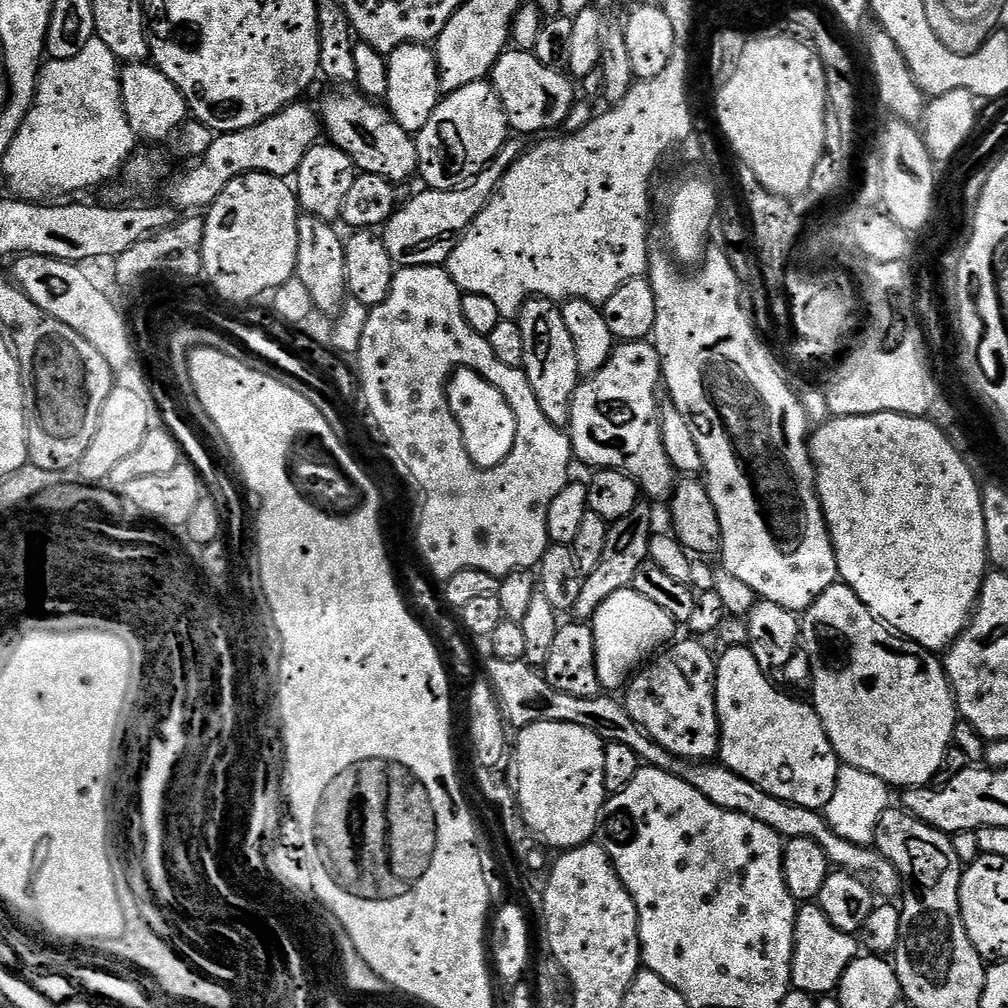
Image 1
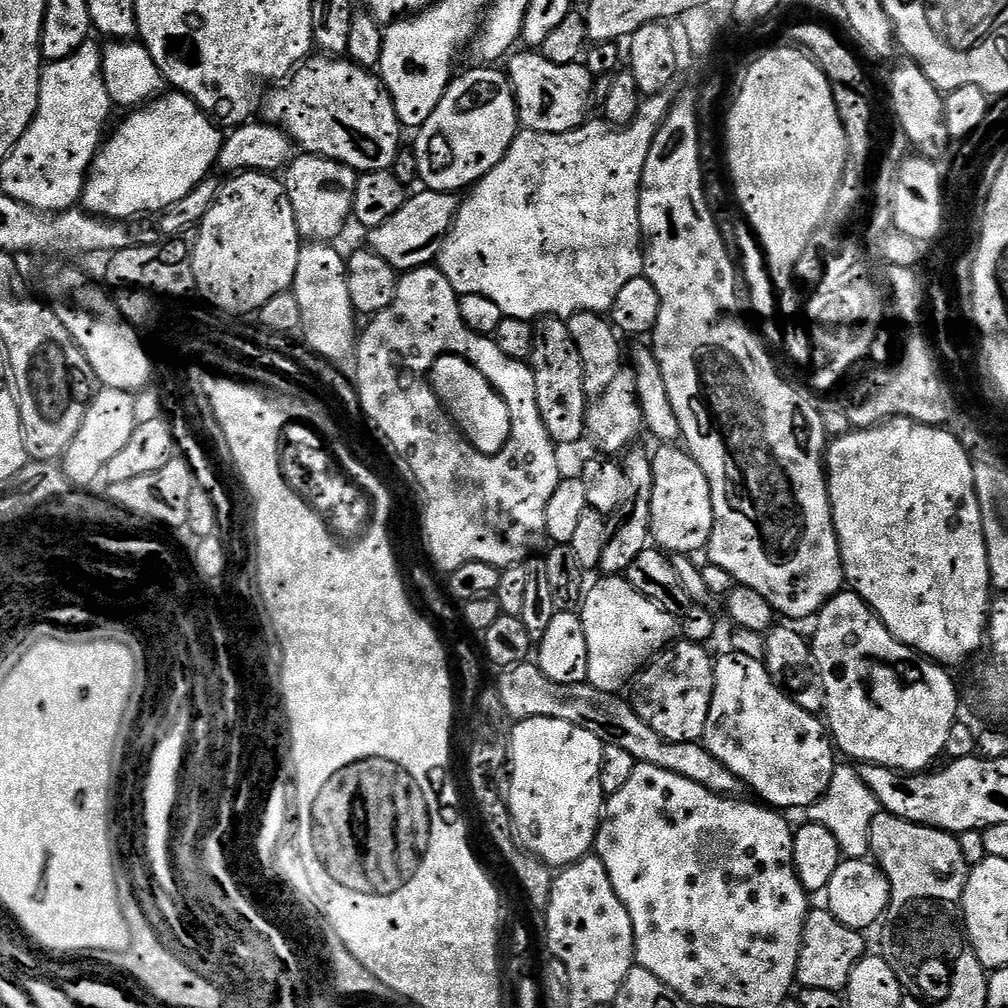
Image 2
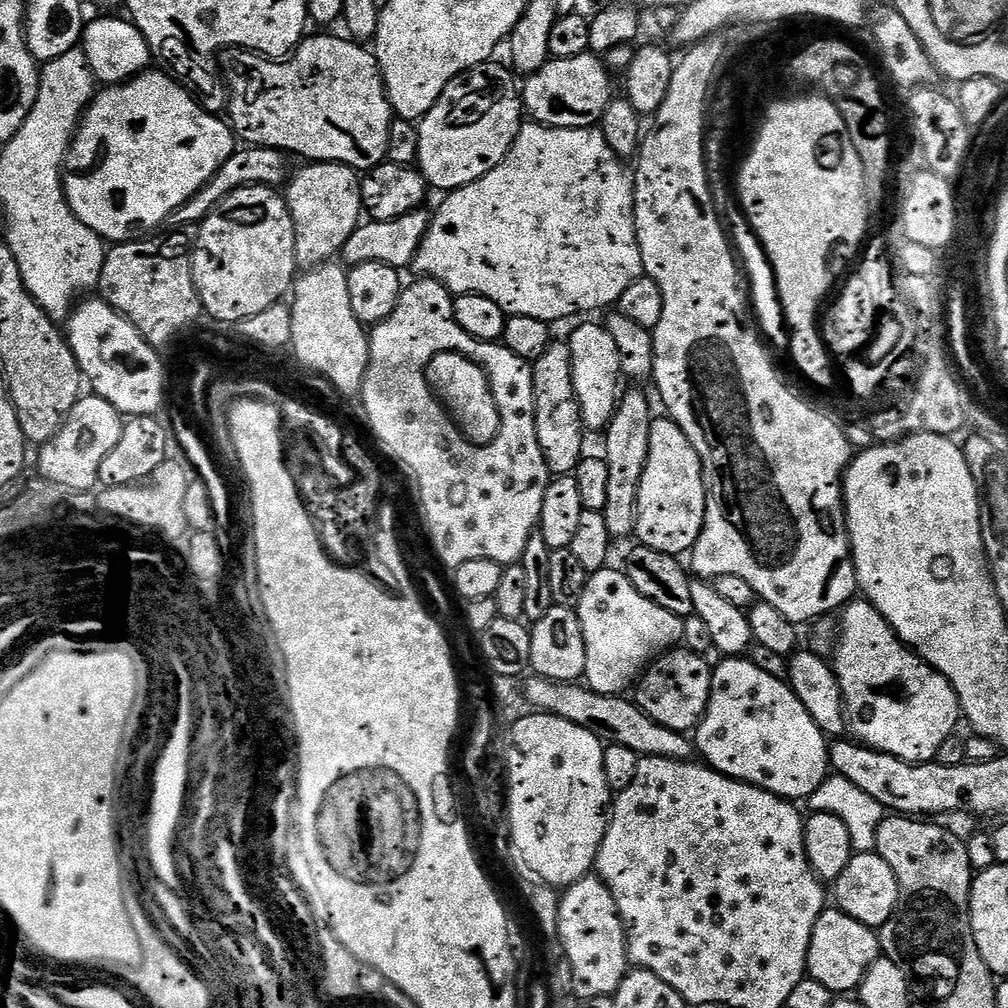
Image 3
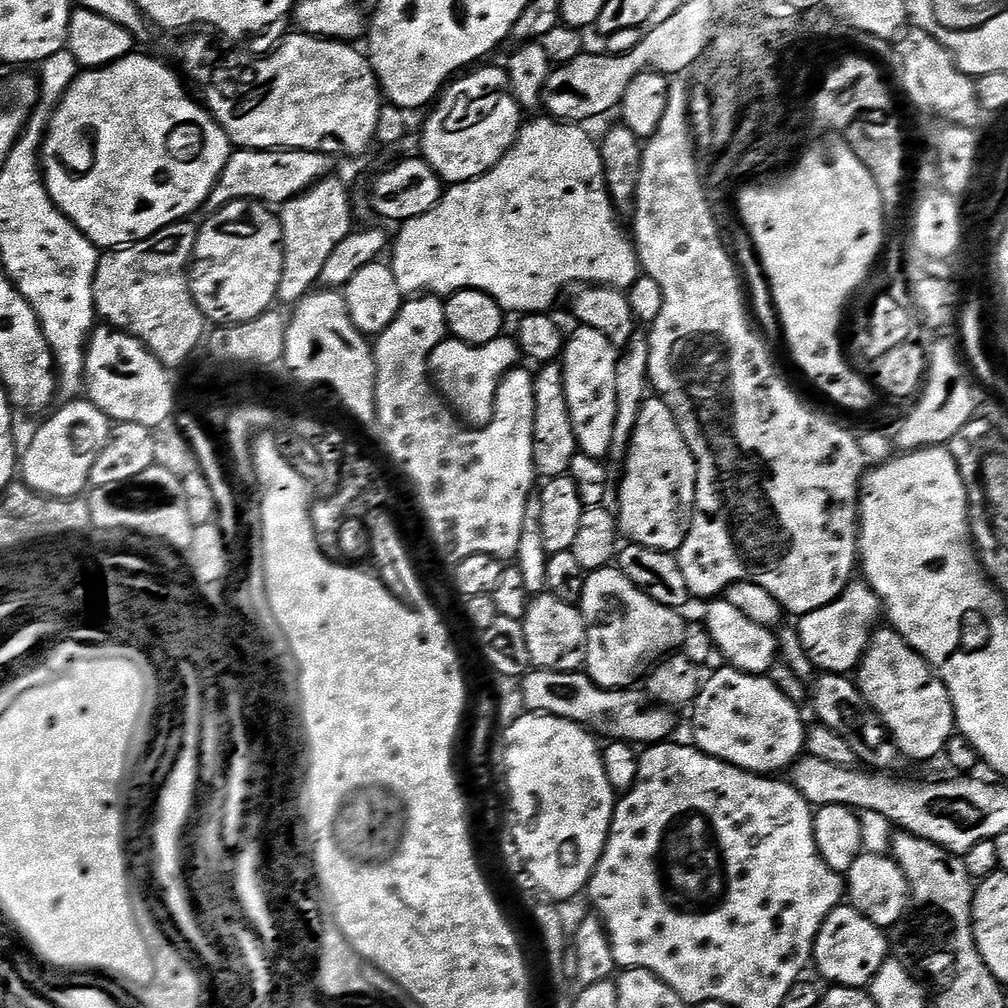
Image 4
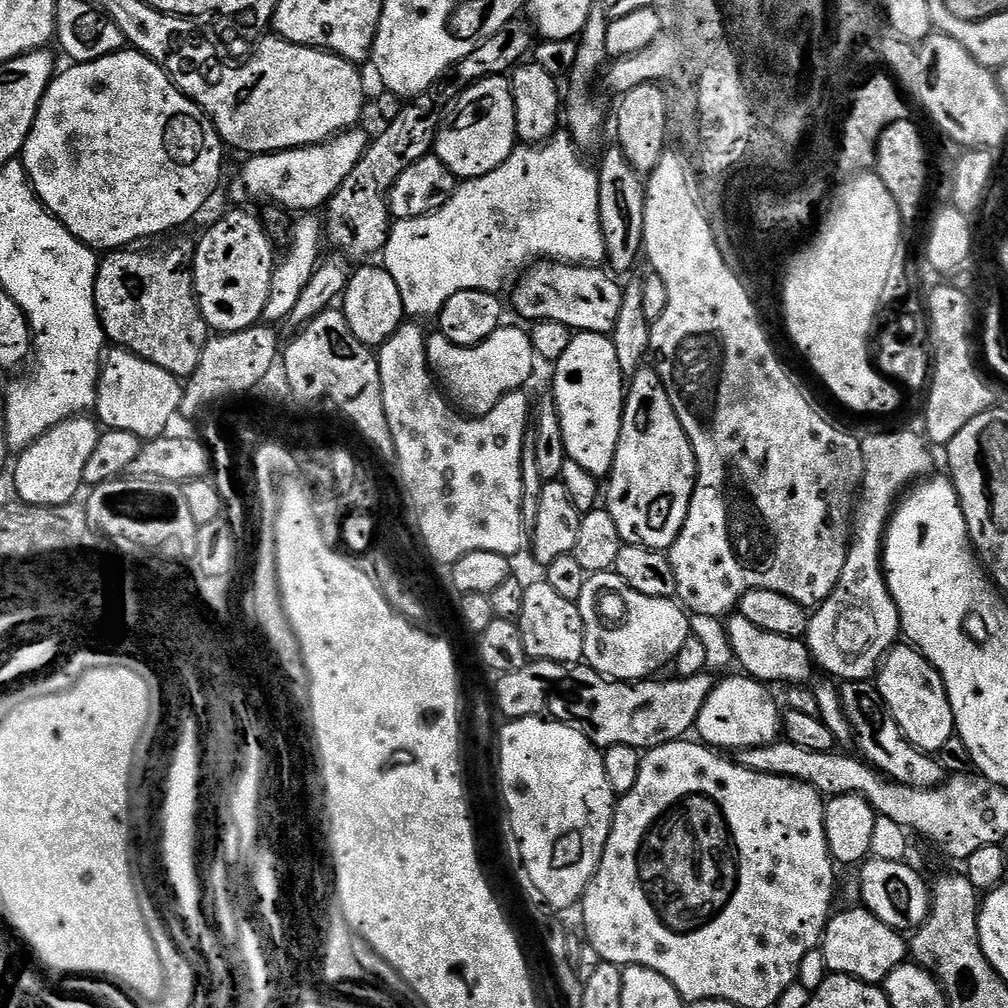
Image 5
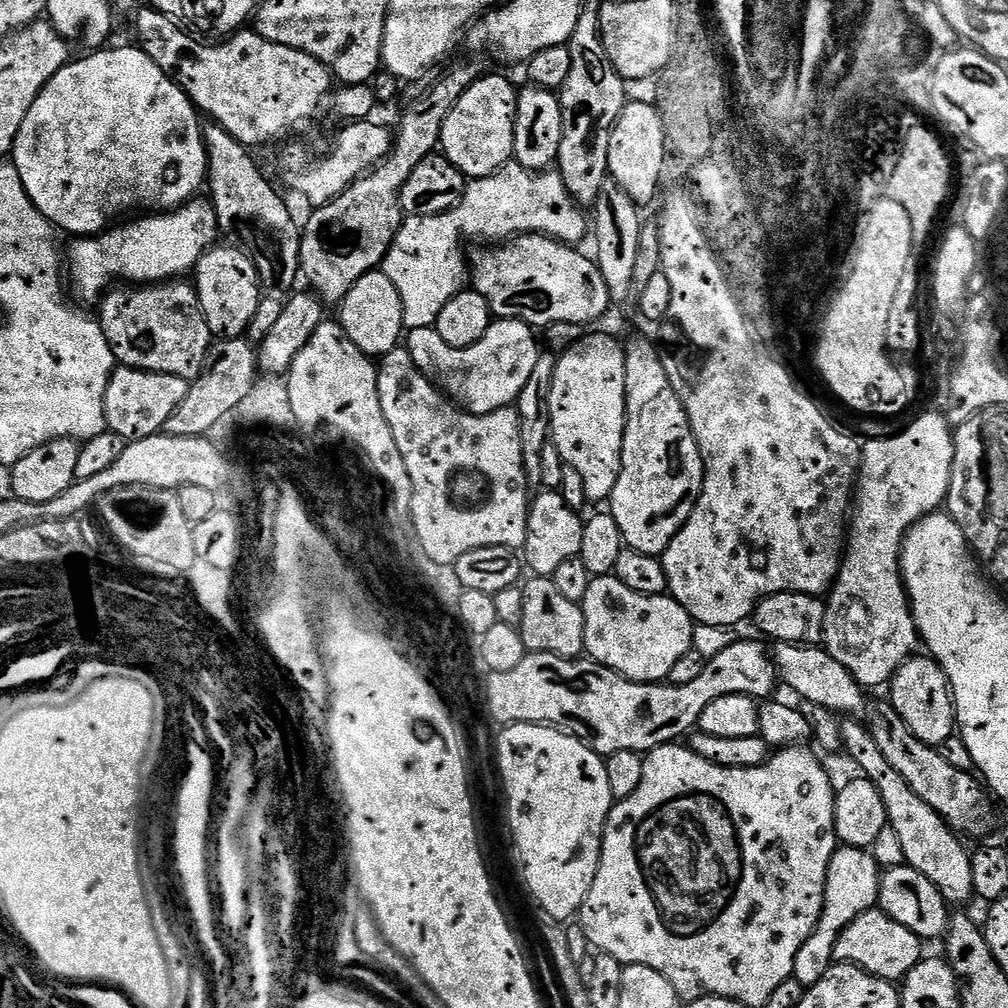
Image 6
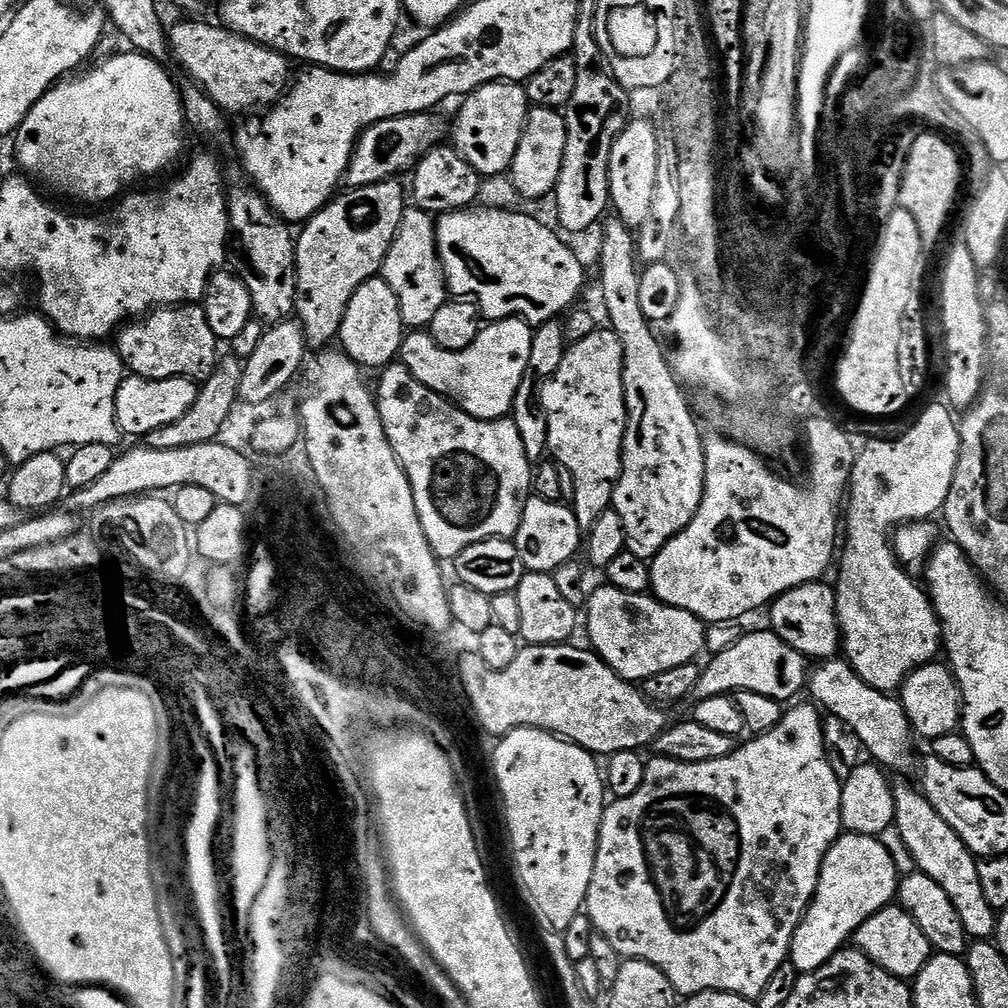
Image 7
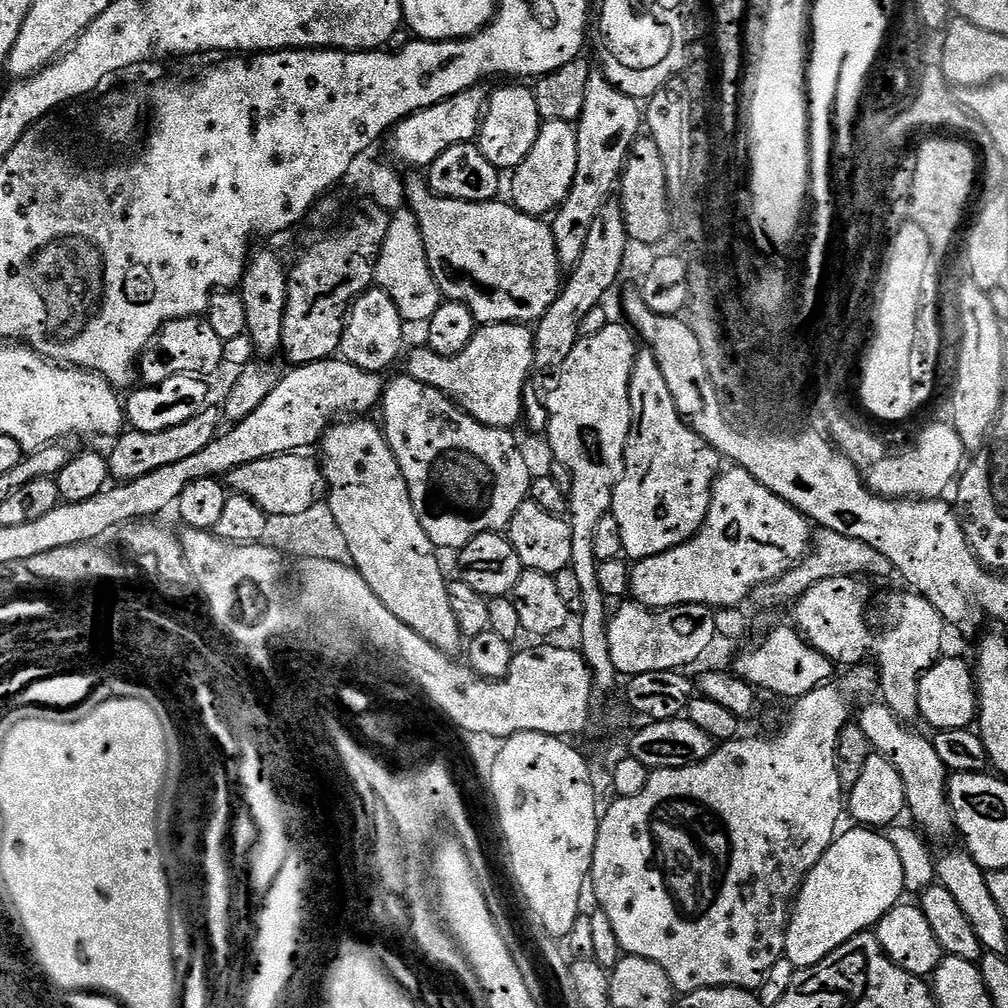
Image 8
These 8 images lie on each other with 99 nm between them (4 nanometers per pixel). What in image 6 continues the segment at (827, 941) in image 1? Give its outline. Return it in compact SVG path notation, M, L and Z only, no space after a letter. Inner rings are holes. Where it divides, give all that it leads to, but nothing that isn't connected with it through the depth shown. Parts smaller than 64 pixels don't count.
M875 907L869 912L858 914L858 918L854 918L854 922L850 922L850 926L846 926L842 934L838 934L832 959L858 966L883 980L900 982L910 974L910 970L914 970L914 966L918 966L918 962L925 955L923 947L925 945L920 936L914 934L914 930L906 930L906 926L894 922L894 918Z

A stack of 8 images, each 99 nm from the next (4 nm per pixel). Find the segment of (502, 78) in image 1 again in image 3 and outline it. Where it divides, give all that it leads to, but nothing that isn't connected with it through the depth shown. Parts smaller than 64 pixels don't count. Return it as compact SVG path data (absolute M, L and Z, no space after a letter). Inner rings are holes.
M585 54L574 58L549 59L539 70L527 77L522 84L522 108L533 121L547 128L591 128L599 125L606 106L614 99L612 92L613 73L605 68L599 55Z

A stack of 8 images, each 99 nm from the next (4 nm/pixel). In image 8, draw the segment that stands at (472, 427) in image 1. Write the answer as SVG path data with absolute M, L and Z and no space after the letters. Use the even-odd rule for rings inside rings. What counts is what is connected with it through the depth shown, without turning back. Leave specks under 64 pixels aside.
M520 322L483 325L483 327L477 330L474 334L474 338L470 342L470 346L466 346L466 350L462 350L462 354L458 354L457 356L443 356L442 354L434 354L433 352L425 351L423 353L424 357L420 360L420 369L415 369L414 375L416 379L421 380L426 386L430 386L434 390L438 390L444 396L448 397L453 404L456 404L460 408L464 409L469 416L474 417L478 422L482 422L491 428L506 428L509 430L515 429L515 424L517 423L519 425L521 423L524 414L524 393L529 387L528 375L533 375L534 372L532 366L532 359L534 358L534 342L532 341L532 334L533 329Z

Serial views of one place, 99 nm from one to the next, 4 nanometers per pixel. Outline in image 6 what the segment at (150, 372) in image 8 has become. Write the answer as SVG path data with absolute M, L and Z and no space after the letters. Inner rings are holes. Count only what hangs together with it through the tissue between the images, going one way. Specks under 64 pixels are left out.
M177 278L171 282L157 282L143 286L116 286L104 293L99 301L98 319L106 342L114 354L117 365L137 368L140 372L157 372L167 376L177 376L189 382L197 380L205 371L208 349L214 343L210 326L202 314L200 299L191 283Z

